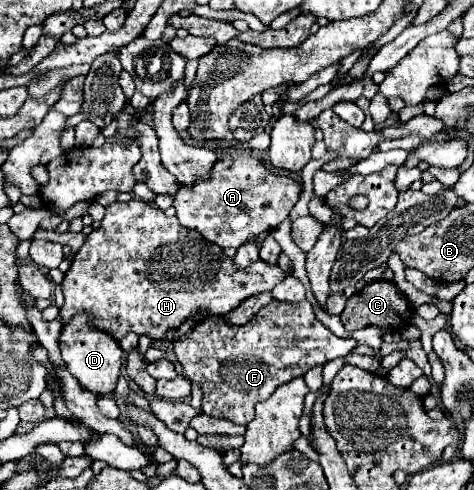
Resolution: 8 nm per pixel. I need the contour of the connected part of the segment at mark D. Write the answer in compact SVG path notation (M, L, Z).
M77 316L77 320L69 324L69 328L61 330L61 356L67 362L67 370L83 390L93 392L95 396L103 396L115 390L123 350L113 338L105 336L105 332L93 332L93 328L85 328L85 316Z

